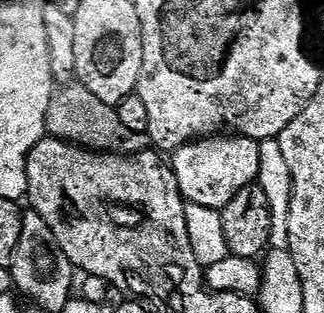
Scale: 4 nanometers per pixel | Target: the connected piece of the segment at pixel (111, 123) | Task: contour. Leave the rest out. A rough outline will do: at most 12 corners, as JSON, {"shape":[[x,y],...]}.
{"shape":[[63,84],[47,134],[96,154],[141,154],[148,134],[131,131],[116,107],[89,88]]}

